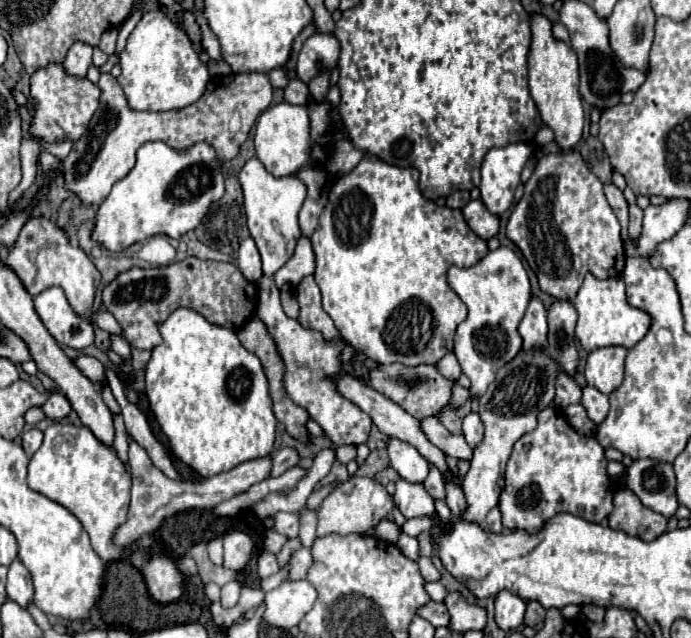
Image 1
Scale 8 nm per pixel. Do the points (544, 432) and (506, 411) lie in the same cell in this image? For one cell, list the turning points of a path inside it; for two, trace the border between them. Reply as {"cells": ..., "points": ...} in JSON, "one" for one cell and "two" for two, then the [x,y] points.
{"cells":"two","points":[[499,498],[502,486],[504,486],[507,461],[514,444],[525,433],[535,429],[537,426],[537,415],[545,407],[553,405]]}

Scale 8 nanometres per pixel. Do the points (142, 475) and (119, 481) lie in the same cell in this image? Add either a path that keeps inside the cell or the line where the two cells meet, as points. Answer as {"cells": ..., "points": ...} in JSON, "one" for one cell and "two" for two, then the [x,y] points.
{"cells":"two","points":[[125,551],[121,551],[112,544],[112,536],[114,530],[122,522],[125,522],[130,505],[132,479],[128,466]]}

